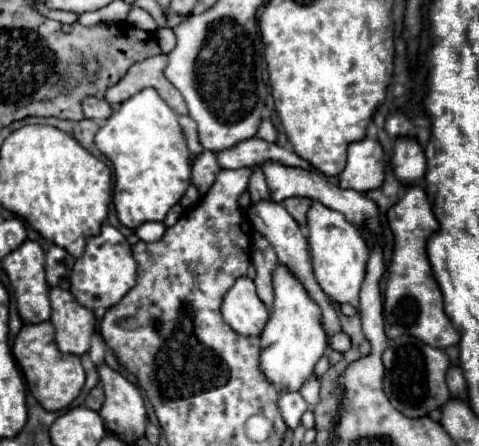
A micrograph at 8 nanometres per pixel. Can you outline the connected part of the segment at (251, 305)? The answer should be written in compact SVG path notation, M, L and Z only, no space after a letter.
M245 276L237 278L235 286L225 294L221 314L223 320L241 336L259 336L269 318L269 310L259 300L253 280Z

